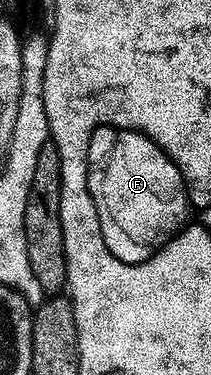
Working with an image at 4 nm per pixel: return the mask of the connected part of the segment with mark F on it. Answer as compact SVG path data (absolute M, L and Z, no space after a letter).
M128 126L97 127L89 142L89 168L87 169L87 185L91 197L100 200L95 205L95 213L99 213L99 221L104 228L107 249L115 253L133 251L132 262L145 263L152 255L157 254L168 239L169 231L169 203L184 204L187 199L185 178L179 169L169 159L169 154L155 141L142 135L140 130L130 129Z

